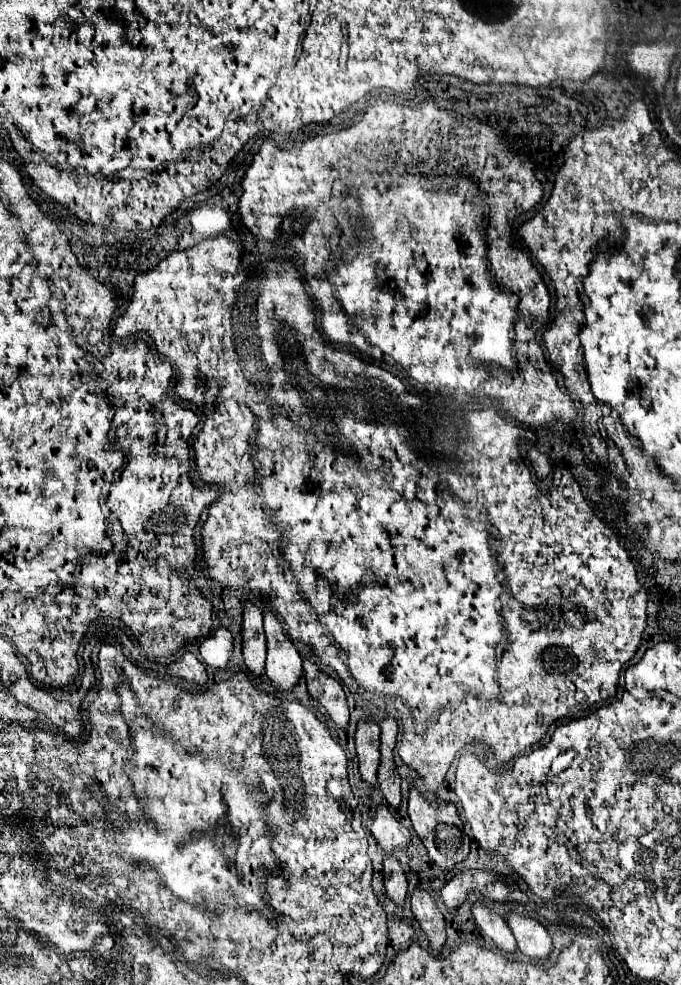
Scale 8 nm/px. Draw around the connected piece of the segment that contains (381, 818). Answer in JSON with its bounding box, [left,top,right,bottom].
[372,806,412,850]

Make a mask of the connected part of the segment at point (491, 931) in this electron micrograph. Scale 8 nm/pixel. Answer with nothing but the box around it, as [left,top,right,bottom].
[472,904,516,952]

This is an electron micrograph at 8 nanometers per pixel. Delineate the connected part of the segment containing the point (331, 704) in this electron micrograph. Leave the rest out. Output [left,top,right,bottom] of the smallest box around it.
[304,658,350,730]

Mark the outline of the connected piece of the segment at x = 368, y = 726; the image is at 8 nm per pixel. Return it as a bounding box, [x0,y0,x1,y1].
[354,722,380,786]

